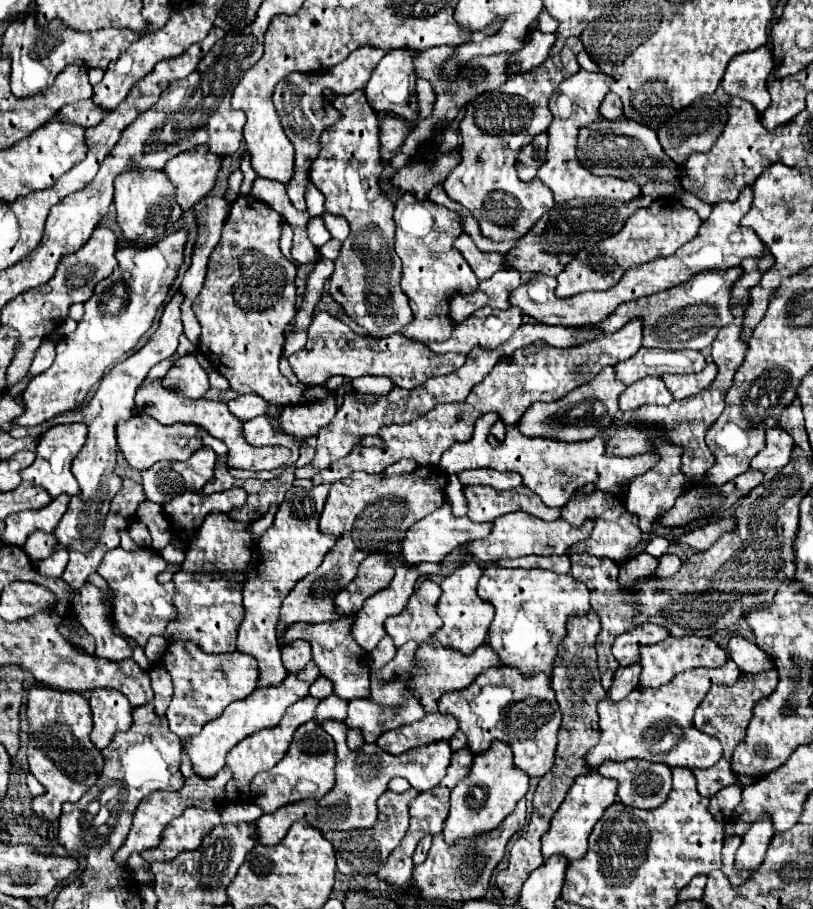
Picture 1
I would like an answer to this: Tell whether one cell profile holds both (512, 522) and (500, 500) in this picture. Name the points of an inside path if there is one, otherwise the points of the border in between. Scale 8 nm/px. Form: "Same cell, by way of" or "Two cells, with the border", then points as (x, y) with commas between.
Two cells, with the border (493, 523), (501, 515), (517, 511), (524, 511), (545, 521), (556, 521), (561, 518)

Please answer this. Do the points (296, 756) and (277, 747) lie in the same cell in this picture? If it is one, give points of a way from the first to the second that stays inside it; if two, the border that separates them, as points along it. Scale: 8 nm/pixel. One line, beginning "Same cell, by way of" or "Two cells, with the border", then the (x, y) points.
Two cells, with the border (248, 793), (251, 781), (255, 778), (255, 775), (275, 767), (287, 754), (295, 731), (303, 723), (313, 720)

